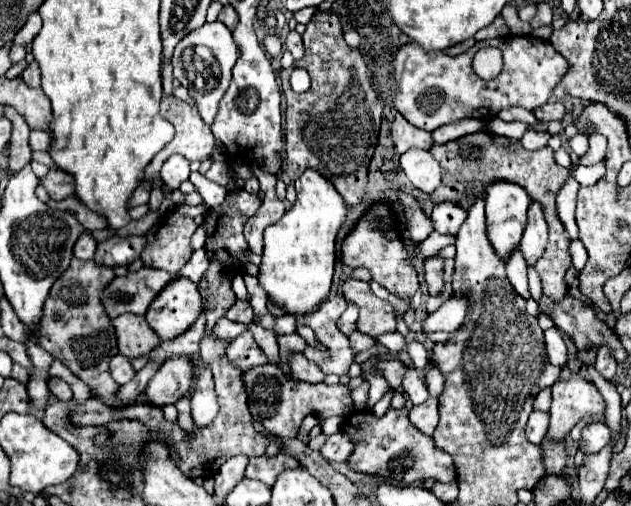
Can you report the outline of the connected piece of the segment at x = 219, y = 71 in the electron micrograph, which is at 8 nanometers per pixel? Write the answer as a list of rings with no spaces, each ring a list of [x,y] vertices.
[[[220,21],[206,23],[200,29],[194,29],[174,49],[174,55],[172,55],[174,77],[184,87],[188,87],[188,91],[198,103],[198,111],[206,125],[212,125],[214,115],[218,113],[218,103],[228,89],[236,59],[238,59],[238,47],[232,41],[232,33]]]

